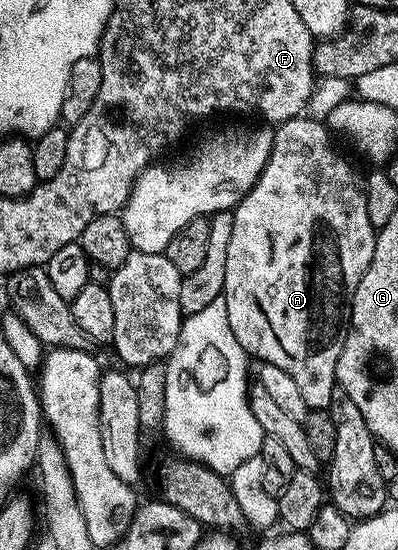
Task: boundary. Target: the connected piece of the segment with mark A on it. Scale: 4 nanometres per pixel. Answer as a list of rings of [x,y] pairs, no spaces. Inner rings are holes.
[[[308,117],[288,119],[286,123],[280,124],[273,131],[273,148],[263,173],[257,178],[256,185],[232,210],[231,245],[227,245],[227,273],[223,292],[227,305],[227,321],[231,321],[231,333],[235,333],[239,345],[243,345],[245,352],[254,360],[279,365],[283,373],[289,374],[295,381],[295,385],[299,385],[299,390],[303,393],[303,401],[307,401],[310,409],[328,408],[335,398],[337,362],[339,353],[343,353],[345,338],[349,332],[349,314],[353,304],[353,294],[367,265],[371,265],[371,257],[375,253],[377,240],[375,229],[371,225],[371,217],[367,217],[367,201],[362,184],[359,179],[357,183],[357,175],[353,172],[352,165],[333,148],[332,138],[334,139],[334,136],[324,122]]]

